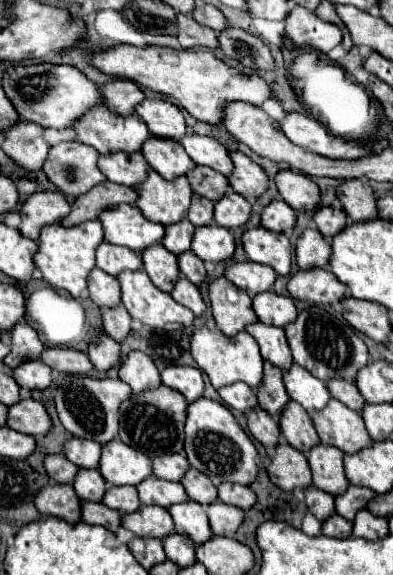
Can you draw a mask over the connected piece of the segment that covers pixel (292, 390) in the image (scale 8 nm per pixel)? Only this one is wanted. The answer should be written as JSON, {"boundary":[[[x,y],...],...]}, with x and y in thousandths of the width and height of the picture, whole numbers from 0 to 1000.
{"boundary":[[[743,631],[743,638],[723,645],[718,659],[733,680],[733,690],[758,697],[784,718],[799,711],[814,715],[819,708],[830,708],[840,694],[830,666],[789,652],[774,638],[758,638],[758,631]]]}

